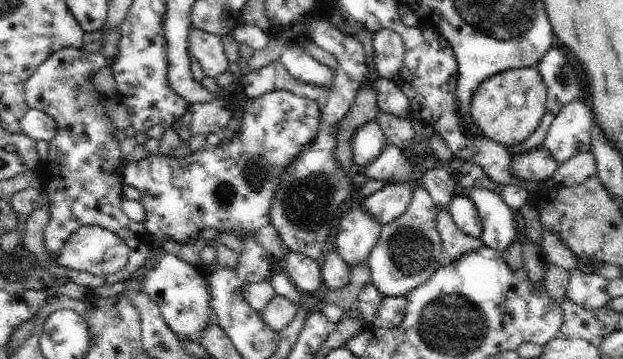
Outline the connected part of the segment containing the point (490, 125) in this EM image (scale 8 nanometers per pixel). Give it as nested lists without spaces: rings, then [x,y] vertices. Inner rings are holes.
[[[534,66],[504,70],[485,79],[474,92],[471,116],[483,135],[506,148],[525,142],[540,125],[546,111],[547,87]]]

